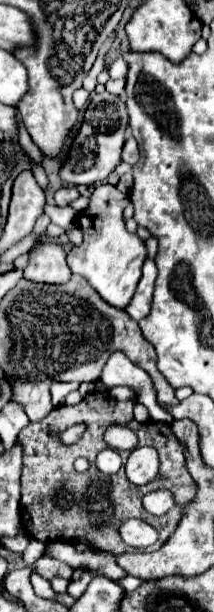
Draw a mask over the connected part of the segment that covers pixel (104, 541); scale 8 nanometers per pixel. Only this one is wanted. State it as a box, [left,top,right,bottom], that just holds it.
[18,391,196,555]

